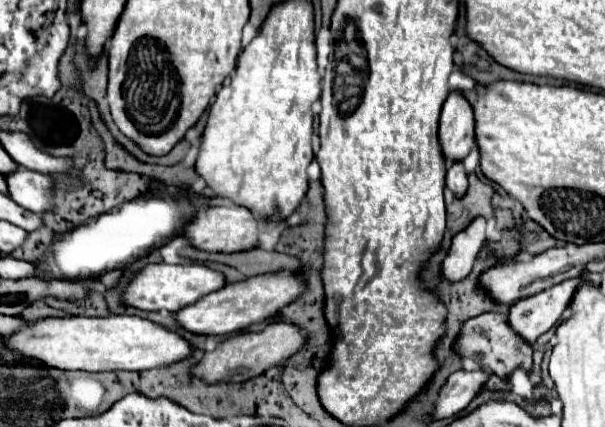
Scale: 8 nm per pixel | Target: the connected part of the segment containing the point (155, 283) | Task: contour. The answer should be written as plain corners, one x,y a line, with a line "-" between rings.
159,263
159,265
147,265
145,269
141,269
139,273
133,275
131,283
127,285
125,293
123,293
123,301
131,307
143,309
143,311
159,311
159,309
169,309
169,311
179,311
185,305
193,305
199,299
203,299
205,295
223,289
223,285
227,283
225,275
221,271
209,269
207,265
167,265
167,263

